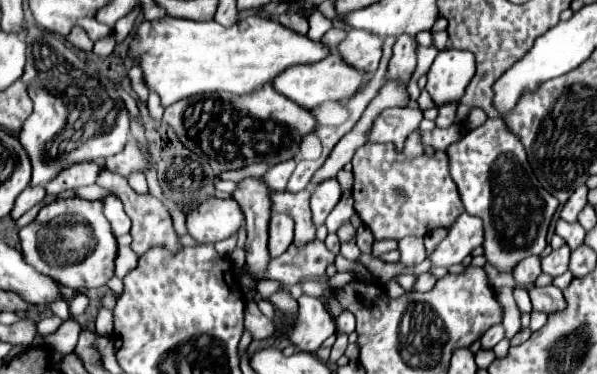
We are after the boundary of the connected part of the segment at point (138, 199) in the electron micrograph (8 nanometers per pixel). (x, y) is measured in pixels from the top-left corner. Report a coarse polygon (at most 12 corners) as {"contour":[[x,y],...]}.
{"contour":[[101,169],[97,185],[115,191],[133,221],[131,249],[183,249],[171,213],[137,193],[119,173]]}

